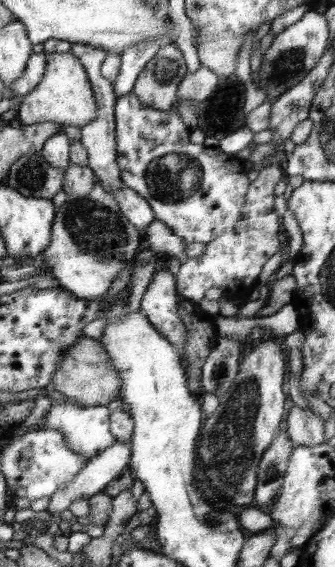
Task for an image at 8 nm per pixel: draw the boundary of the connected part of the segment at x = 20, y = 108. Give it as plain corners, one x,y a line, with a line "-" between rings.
74,52
46,53
47,66
42,81
25,97
16,102
16,114
22,123
33,125
43,122
69,124
75,127
87,125
98,117
98,99
90,81
85,83
85,71

